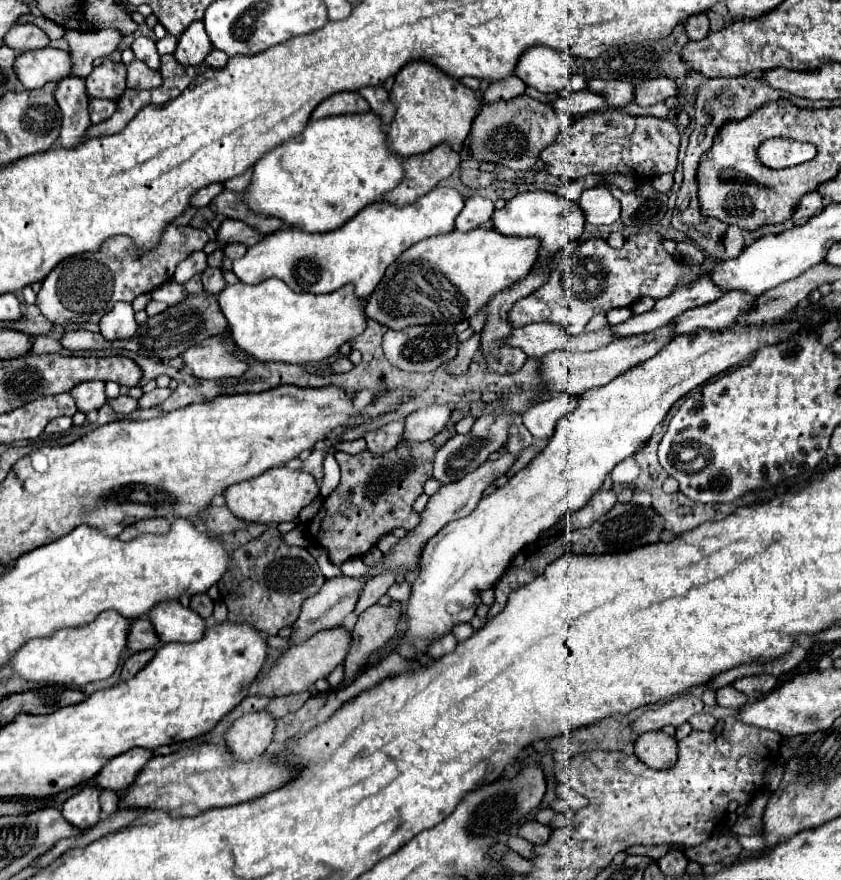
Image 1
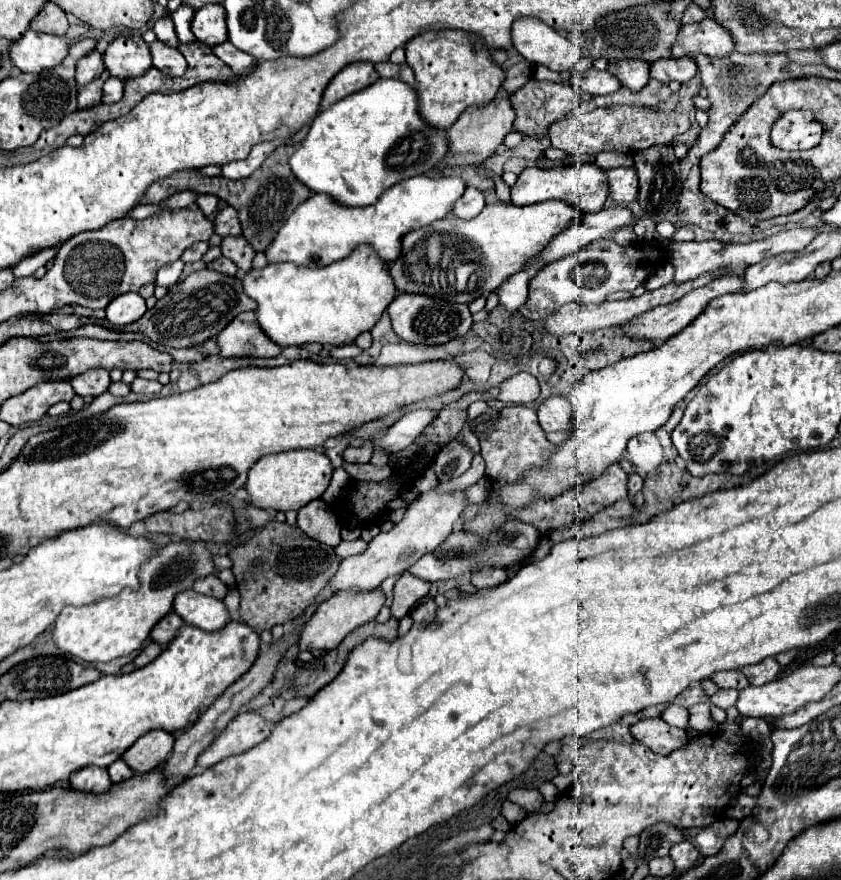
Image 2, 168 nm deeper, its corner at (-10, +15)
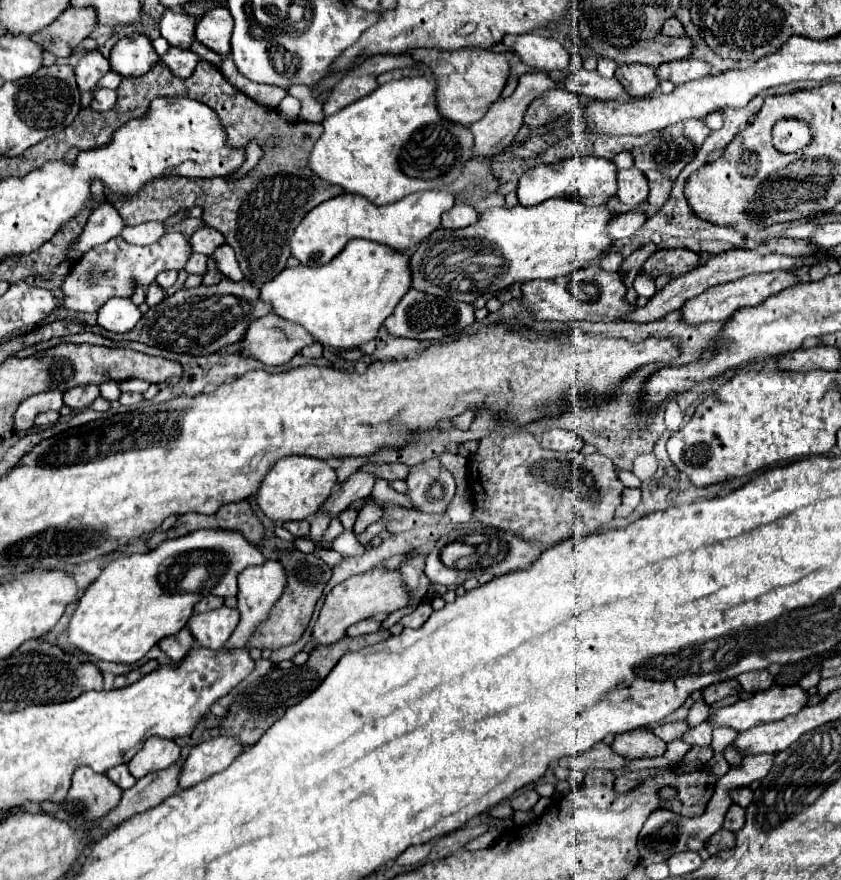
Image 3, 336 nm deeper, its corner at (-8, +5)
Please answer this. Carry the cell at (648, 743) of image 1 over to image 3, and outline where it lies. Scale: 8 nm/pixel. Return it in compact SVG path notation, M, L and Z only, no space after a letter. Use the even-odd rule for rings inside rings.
M636 728L628 734L620 734L610 746L624 758L650 758L660 756L666 750L666 742L660 740L650 728Z

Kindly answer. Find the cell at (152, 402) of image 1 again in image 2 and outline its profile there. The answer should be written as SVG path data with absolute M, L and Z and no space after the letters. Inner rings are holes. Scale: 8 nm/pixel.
M136 378L132 382L132 392L136 394L158 394L162 390L162 384L158 380L144 380L144 378Z

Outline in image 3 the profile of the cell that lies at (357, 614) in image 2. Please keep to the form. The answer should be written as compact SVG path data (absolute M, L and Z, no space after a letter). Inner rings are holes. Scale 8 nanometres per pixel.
M370 568L364 574L356 574L346 578L344 582L336 584L332 592L326 596L324 606L320 608L320 616L316 620L312 636L318 644L332 644L346 636L346 628L370 618L374 614L390 614L408 606L410 592L400 578L400 570L384 570L384 568Z

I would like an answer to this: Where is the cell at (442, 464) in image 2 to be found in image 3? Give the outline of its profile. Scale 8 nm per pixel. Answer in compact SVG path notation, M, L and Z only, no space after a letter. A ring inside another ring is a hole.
M438 458L412 466L404 482L408 486L406 496L410 498L412 508L424 514L444 514L456 492L452 474L444 470Z

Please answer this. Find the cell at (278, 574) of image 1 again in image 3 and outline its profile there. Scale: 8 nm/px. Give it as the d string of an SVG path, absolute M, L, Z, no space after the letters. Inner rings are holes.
M286 550L286 552L282 552L280 562L284 564L286 574L288 574L286 590L280 596L280 600L272 606L270 616L258 626L258 630L250 638L248 648L278 650L278 648L284 648L284 646L290 646L290 644L298 642L302 638L304 630L310 624L312 612L316 608L318 598L322 596L322 590L324 590L326 582L332 576L332 568L328 564L324 564L316 552L314 554L304 554L300 550Z

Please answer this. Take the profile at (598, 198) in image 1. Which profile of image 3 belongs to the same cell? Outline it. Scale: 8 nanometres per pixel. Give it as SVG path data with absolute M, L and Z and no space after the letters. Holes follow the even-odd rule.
M636 166L628 170L618 170L618 198L622 204L638 206L648 198L648 178Z

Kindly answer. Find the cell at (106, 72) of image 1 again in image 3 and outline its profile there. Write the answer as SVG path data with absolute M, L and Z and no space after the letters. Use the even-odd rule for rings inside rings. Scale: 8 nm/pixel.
M132 34L118 40L110 52L112 70L122 76L142 76L160 62L152 40L146 34Z

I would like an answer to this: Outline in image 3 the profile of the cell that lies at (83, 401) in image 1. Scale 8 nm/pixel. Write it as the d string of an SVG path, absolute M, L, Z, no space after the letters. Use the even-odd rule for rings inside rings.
M78 386L64 392L64 404L72 410L88 408L100 396L98 386Z

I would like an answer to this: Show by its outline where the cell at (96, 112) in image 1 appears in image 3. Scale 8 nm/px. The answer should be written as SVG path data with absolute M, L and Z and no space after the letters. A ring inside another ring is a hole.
M96 88L94 96L92 96L92 102L90 102L90 108L96 110L96 112L106 112L106 110L110 110L116 104L116 98L118 98L116 90Z

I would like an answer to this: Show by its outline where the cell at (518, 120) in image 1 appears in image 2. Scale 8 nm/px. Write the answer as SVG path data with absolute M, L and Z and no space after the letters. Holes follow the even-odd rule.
M532 78L524 84L524 88L510 94L510 104L516 112L514 132L520 132L524 136L532 136L532 138L540 140L546 136L550 124L564 118L566 114L570 114L578 106L578 94L574 92L574 88L570 88L568 82L554 84L554 82L540 82L536 78Z

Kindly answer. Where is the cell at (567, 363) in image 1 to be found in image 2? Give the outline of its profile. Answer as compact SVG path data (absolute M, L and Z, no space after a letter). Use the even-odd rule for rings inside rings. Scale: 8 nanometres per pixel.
M722 276L722 278L716 278L712 280L710 284L702 286L702 288L696 288L692 292L688 292L686 296L682 296L680 300L668 304L668 306L658 306L654 308L652 312L646 312L634 320L630 320L628 324L622 324L622 334L634 342L642 342L642 340L650 340L650 342L664 342L668 338L672 338L676 332L680 332L682 328L686 328L704 308L706 304L716 298L716 296L722 296L722 294L728 294L728 292L738 292L740 288L744 286L744 280L742 276Z

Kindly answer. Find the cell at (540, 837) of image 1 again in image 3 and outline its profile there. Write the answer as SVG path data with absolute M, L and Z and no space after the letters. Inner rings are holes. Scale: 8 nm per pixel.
M528 790L528 792L524 792L524 794L518 794L518 796L514 796L514 798L510 798L510 806L514 808L514 810L530 810L536 802L538 802L538 794L536 794L536 790Z

